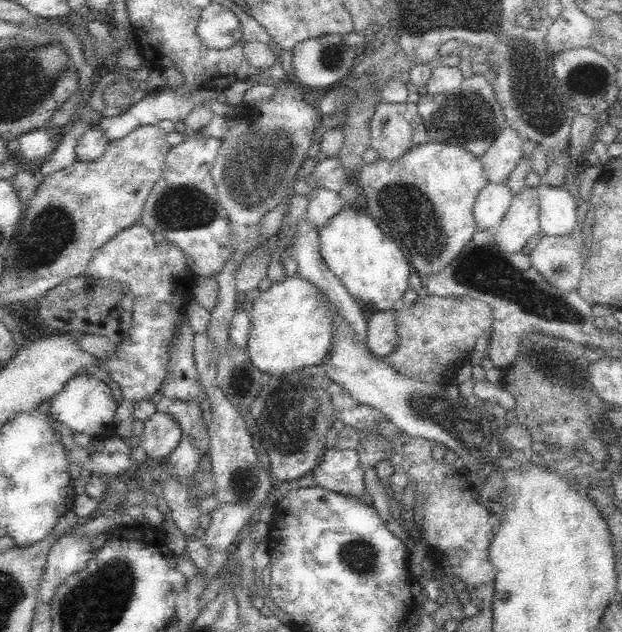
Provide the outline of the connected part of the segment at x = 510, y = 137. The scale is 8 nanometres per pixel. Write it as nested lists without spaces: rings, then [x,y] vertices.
[[[505,128],[499,134],[499,138],[481,158],[489,184],[507,184],[507,178],[513,174],[513,170],[517,170],[519,162],[523,160],[523,144],[525,140],[511,128]]]

